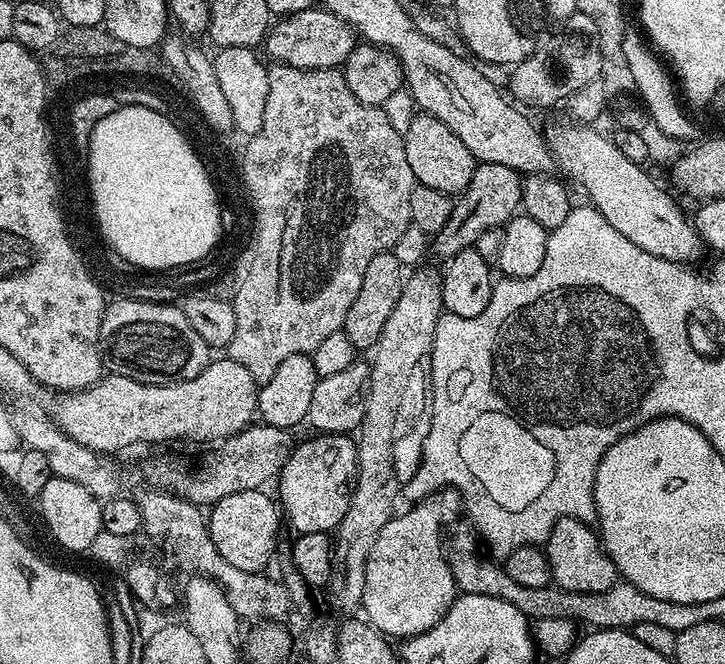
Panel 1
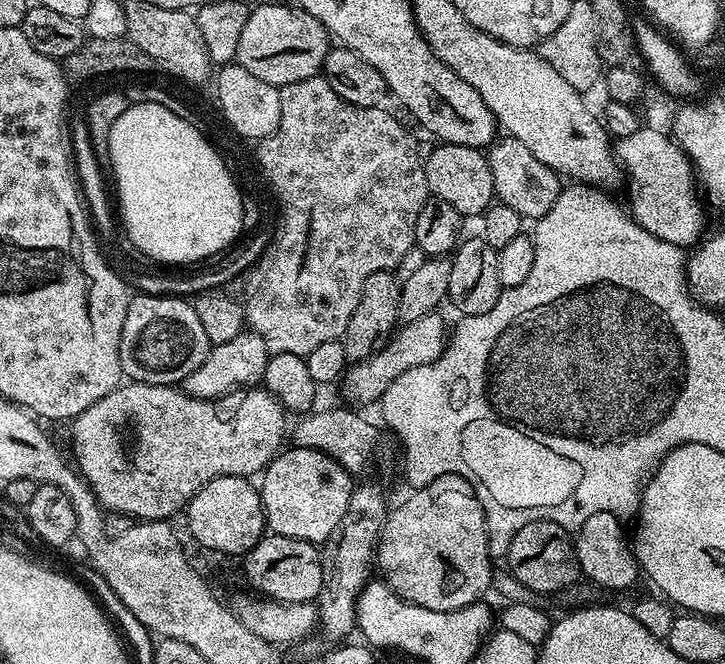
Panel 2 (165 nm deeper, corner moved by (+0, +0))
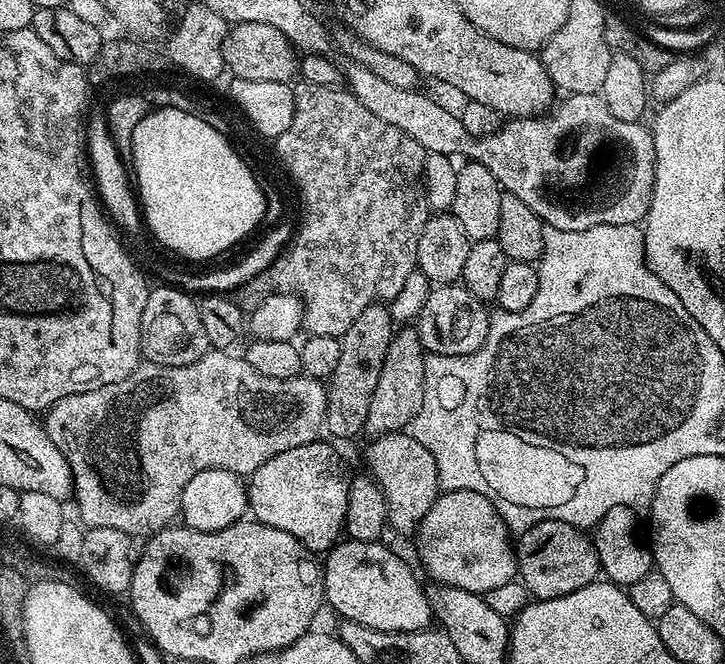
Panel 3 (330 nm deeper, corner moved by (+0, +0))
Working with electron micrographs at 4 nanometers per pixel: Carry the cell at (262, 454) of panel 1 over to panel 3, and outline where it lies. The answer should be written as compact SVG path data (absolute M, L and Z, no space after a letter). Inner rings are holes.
M407 431L387 432L375 437L371 443L367 471L386 498L388 528L396 532L415 533L422 518L426 518L426 510L434 506L442 491L434 454L430 454L430 450L426 450L426 446L422 446L422 442L418 442Z

